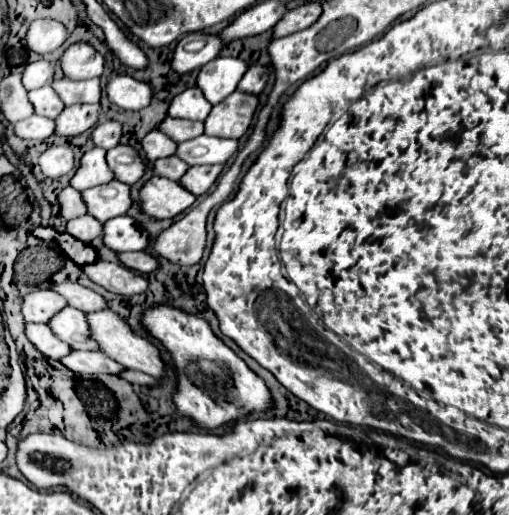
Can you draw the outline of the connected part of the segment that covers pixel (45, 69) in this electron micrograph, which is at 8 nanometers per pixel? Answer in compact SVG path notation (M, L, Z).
M38 59L34 63L28 63L22 71L22 83L24 83L26 91L46 85L52 77L54 77L54 65L48 63L46 59Z

